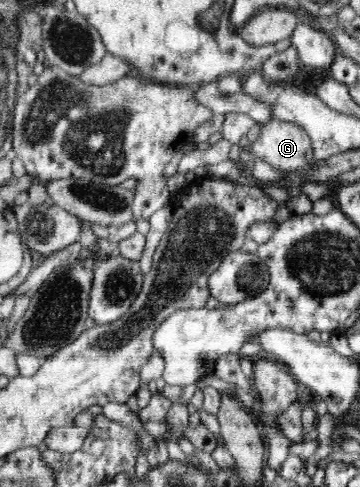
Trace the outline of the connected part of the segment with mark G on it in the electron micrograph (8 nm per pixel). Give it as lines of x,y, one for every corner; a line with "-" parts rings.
277,118
260,124
260,134
250,148
256,157
283,173
304,169
313,160
309,134
301,126

